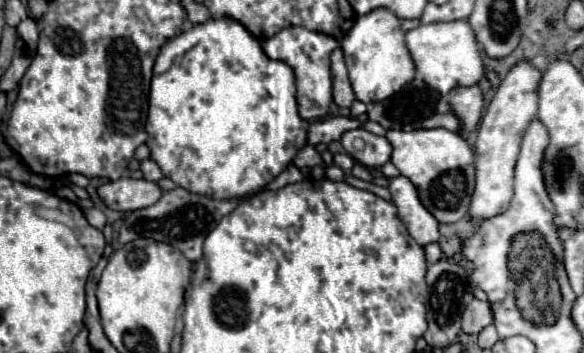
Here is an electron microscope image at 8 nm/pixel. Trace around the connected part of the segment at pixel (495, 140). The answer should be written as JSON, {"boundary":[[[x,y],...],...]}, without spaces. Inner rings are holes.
{"boundary":[[[520,62],[514,66],[508,76],[502,80],[494,100],[490,102],[486,116],[480,122],[478,140],[476,140],[476,190],[470,202],[470,218],[476,222],[494,218],[510,206],[512,186],[514,186],[514,164],[518,158],[522,134],[530,120],[536,118],[538,112],[538,80],[540,72],[528,62]]]}

